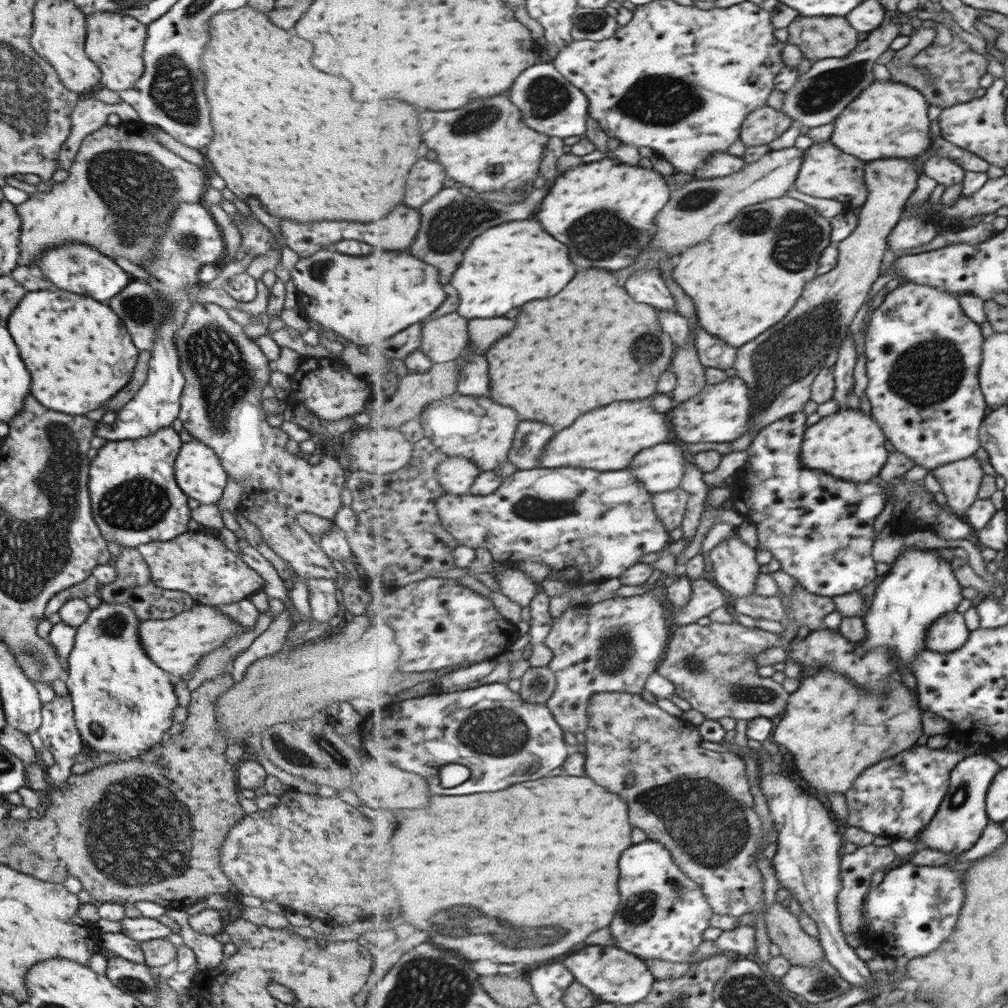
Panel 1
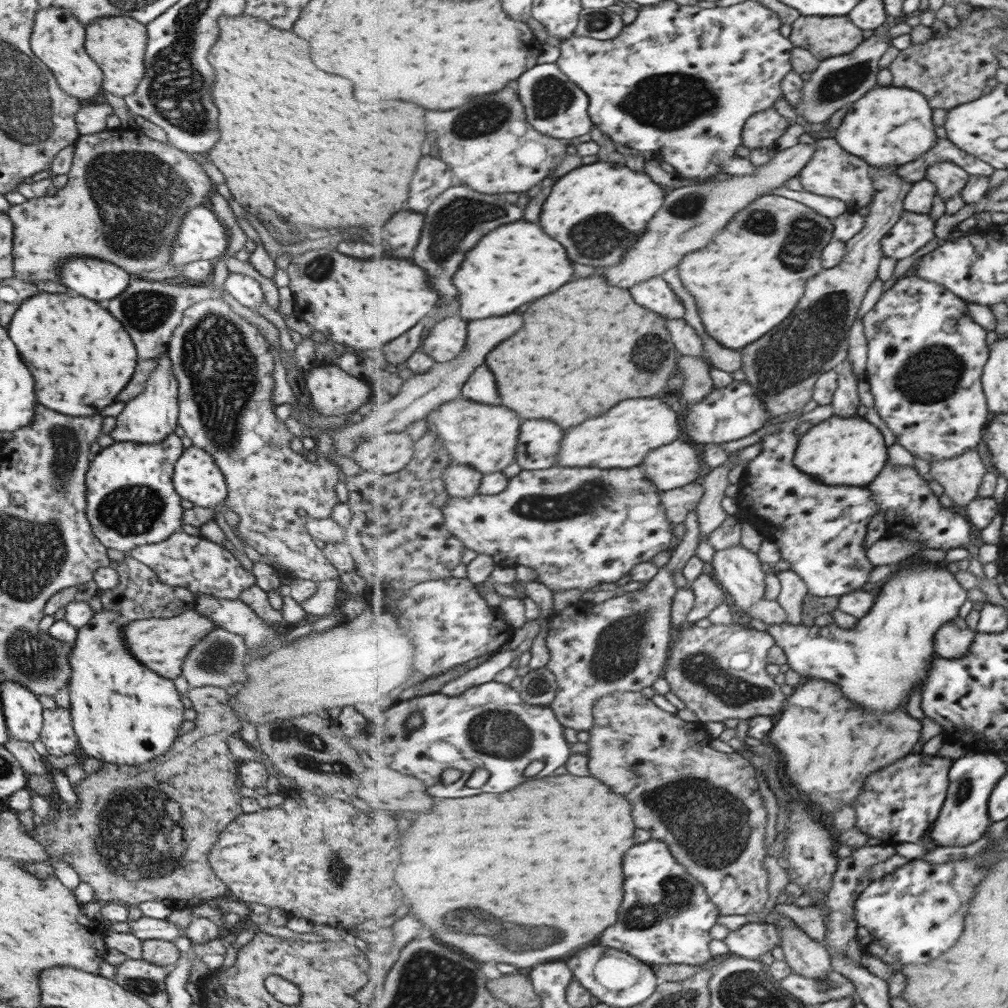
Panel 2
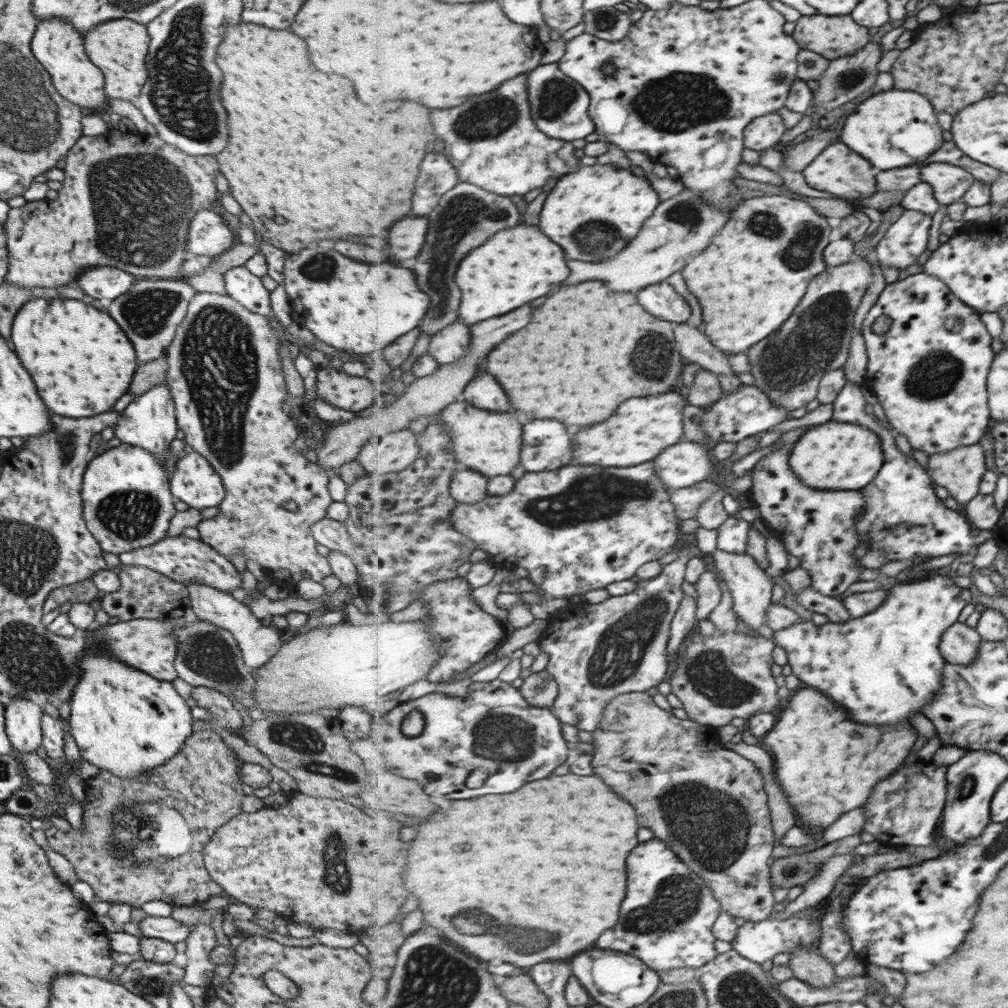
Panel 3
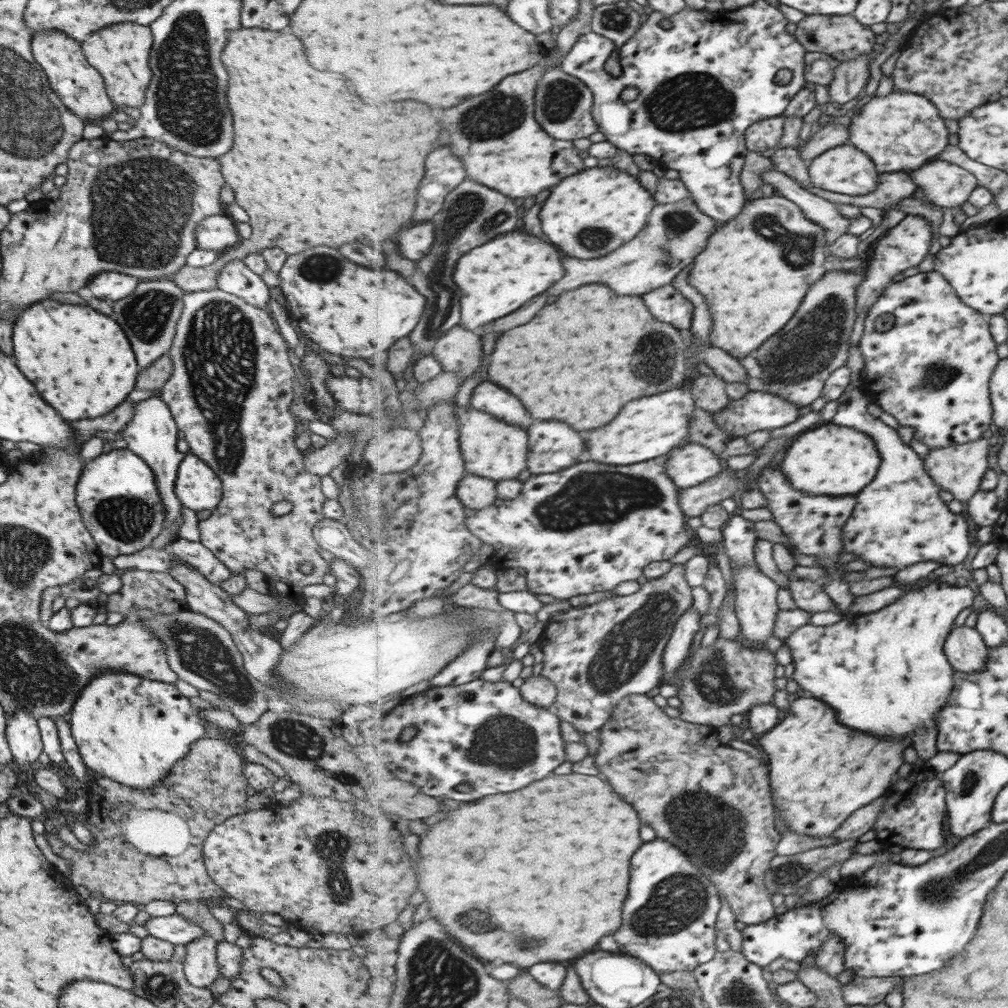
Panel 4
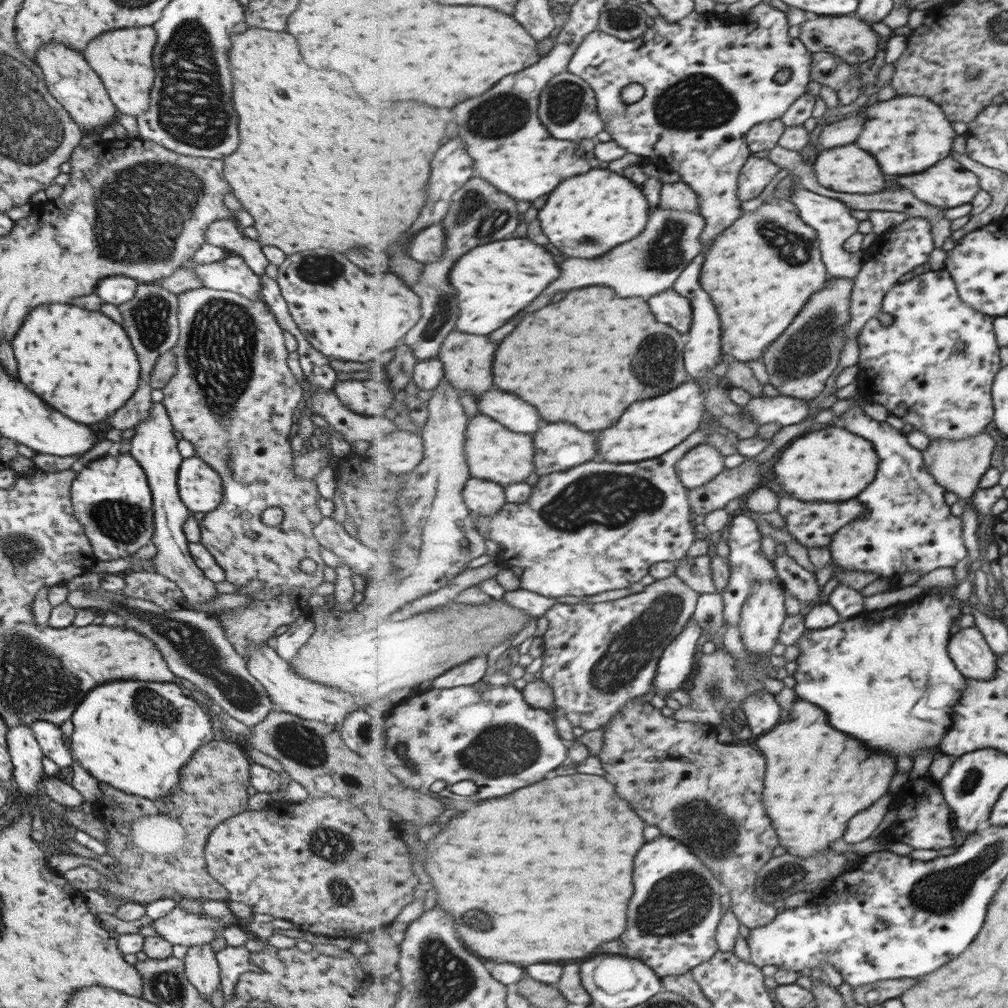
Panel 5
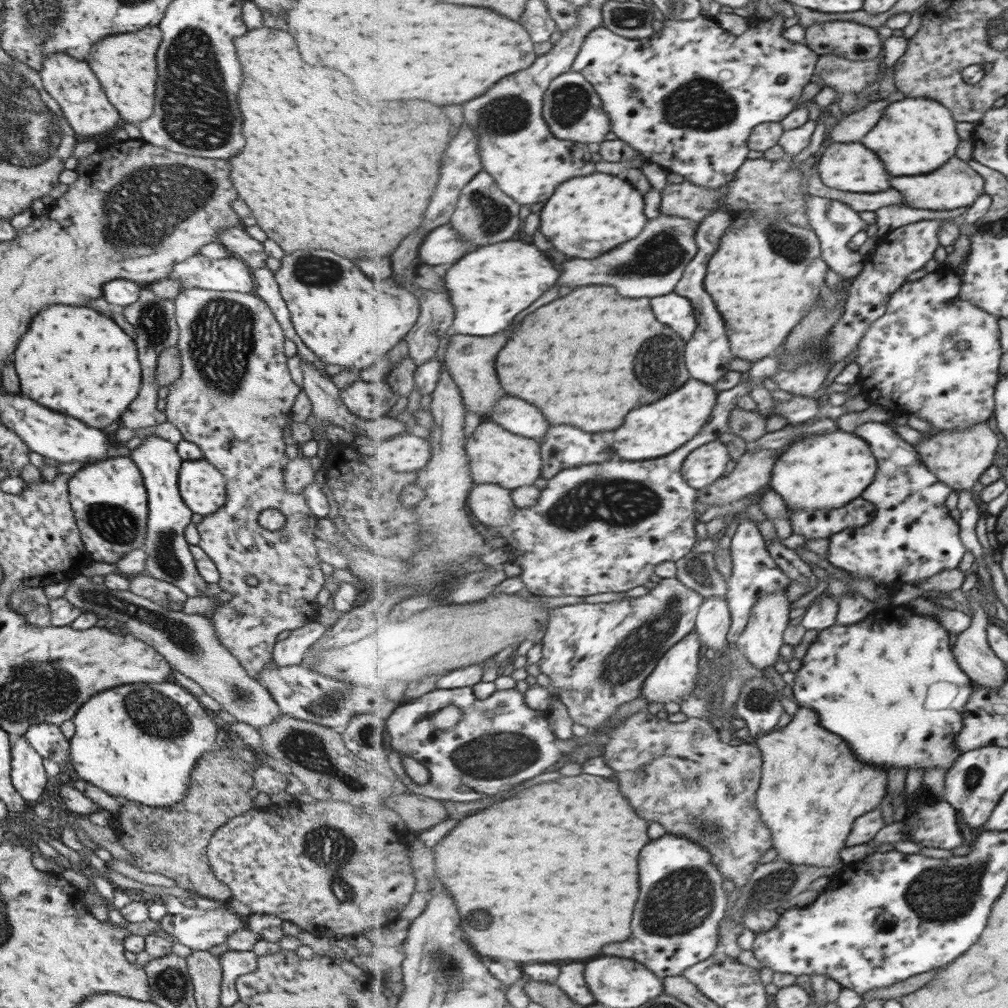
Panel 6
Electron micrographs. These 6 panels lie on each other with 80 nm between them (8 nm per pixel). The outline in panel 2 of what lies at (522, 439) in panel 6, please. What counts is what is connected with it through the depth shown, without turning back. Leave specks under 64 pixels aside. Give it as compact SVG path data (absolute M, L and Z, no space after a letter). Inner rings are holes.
M465 396L442 404L425 418L427 430L436 432L441 444L457 463L468 464L484 474L498 473L516 462L520 442L521 418L505 406L483 404Z

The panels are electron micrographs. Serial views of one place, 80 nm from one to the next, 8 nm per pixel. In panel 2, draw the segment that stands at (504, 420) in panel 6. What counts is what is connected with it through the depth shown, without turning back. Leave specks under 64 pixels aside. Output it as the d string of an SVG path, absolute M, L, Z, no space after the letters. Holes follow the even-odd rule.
M479 366L462 388L462 394L483 404L501 404L501 398L497 394L497 382L493 372L487 366Z

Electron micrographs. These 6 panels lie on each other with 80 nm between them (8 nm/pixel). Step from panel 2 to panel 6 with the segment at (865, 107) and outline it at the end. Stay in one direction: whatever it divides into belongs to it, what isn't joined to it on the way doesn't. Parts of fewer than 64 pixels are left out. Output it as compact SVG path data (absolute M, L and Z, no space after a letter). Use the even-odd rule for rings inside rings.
M911 98L893 101L876 122L877 126L866 134L861 142L885 160L885 166L893 176L919 176L943 168L957 154L961 142L957 134L957 121L952 109L935 99Z

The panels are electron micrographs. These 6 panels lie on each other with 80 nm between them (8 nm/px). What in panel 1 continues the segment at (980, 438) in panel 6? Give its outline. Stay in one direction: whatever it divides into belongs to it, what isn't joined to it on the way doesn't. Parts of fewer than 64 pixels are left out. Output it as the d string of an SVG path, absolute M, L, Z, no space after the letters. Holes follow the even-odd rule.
M970 456L945 466L931 470L940 483L948 506L955 514L967 514L973 503L979 498L985 472L981 462Z

